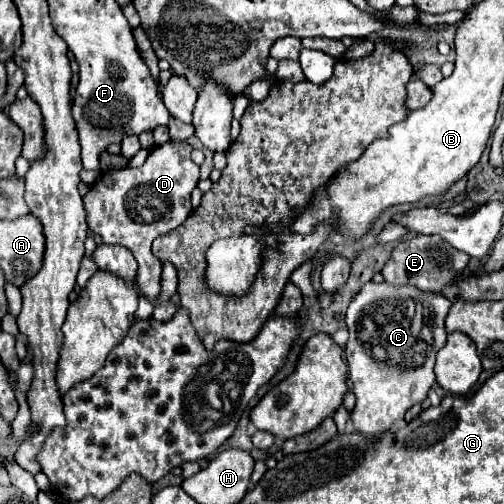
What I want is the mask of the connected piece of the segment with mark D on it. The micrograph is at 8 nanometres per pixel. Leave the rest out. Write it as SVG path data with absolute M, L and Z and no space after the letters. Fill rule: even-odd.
M169 140L163 146L155 146L139 168L121 168L103 172L101 180L91 186L83 196L87 204L89 230L99 234L105 244L121 244L131 250L139 268L137 284L147 300L155 302L161 294L161 262L151 252L151 242L179 228L191 214L191 192L199 182L199 166L191 160L191 144Z

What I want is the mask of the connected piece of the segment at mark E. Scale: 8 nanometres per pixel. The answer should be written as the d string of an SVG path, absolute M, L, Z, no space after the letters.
M413 236L409 240L401 240L381 270L385 282L393 286L401 284L411 284L417 286L419 290L427 292L441 292L447 284L453 284L457 276L463 274L467 266L467 254L455 250L449 242L445 242L441 236Z

